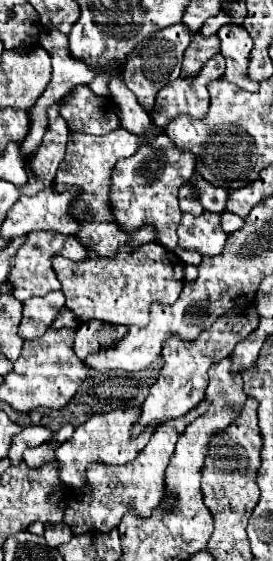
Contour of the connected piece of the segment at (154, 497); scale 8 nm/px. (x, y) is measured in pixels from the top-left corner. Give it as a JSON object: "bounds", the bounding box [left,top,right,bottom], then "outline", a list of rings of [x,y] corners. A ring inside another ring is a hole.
{"bounds":[64,402,208,536],"outline":[[[200,402],[200,406],[192,408],[182,418],[162,424],[134,462],[122,466],[102,466],[98,462],[92,462],[86,470],[86,484],[76,490],[68,502],[64,524],[70,526],[76,536],[80,536],[114,530],[128,510],[136,510],[140,518],[148,518],[148,514],[152,514],[152,510],[160,504],[160,498],[164,498],[164,472],[168,466],[168,458],[172,456],[172,450],[176,446],[176,438],[186,430],[188,422],[194,422],[200,414],[204,414],[204,410],[208,410],[208,402]]]}

